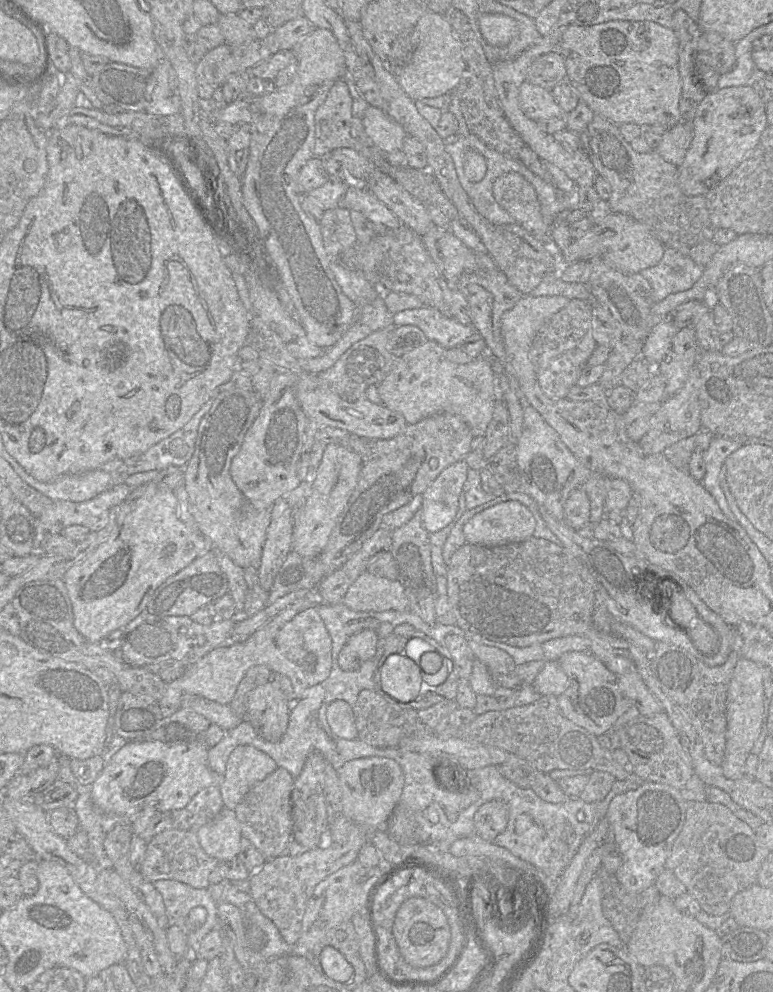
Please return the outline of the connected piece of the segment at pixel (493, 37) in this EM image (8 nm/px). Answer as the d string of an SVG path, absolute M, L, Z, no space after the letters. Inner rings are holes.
M498 13L482 14L479 29L486 41L498 47L509 44L518 32L515 19Z

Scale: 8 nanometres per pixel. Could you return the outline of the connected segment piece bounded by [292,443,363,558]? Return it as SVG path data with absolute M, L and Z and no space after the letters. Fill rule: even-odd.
M337 443L327 445L319 466L310 475L310 495L295 518L292 552L303 557L318 557L357 486L362 464L363 459L350 448Z

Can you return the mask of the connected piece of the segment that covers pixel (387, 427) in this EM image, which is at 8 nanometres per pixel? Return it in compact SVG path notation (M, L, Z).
M390 329L378 330L364 339L353 344L341 358L330 368L317 372L297 372L295 394L305 415L317 426L325 426L346 430L359 437L369 440L390 439L401 434L408 423L404 416L386 407L384 404L374 404L366 397L366 390L371 385L379 385L390 372L395 357L388 349L388 336Z

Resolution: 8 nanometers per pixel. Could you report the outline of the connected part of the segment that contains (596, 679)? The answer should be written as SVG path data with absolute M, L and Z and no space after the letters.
M567 652L557 662L569 678L569 687L557 696L560 711L567 719L593 735L606 733L618 717L632 706L621 693L617 676L590 652Z

